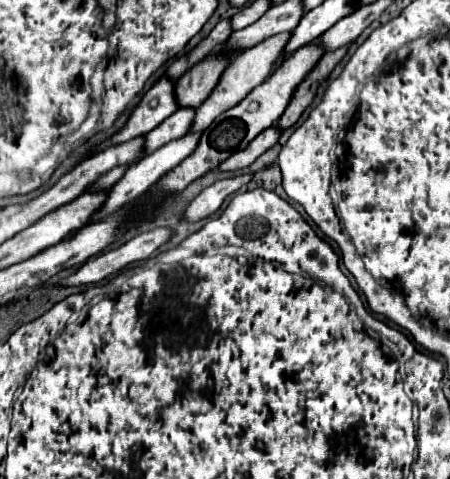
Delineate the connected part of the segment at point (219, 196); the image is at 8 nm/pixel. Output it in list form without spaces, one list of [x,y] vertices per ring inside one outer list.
[[[241,174],[235,178],[227,178],[227,180],[217,180],[215,184],[211,184],[209,188],[205,188],[185,210],[185,218],[189,222],[197,222],[203,220],[207,216],[211,216],[213,212],[217,212],[223,204],[223,200],[231,194],[235,194],[241,186],[245,186],[249,180],[253,178],[253,174]]]

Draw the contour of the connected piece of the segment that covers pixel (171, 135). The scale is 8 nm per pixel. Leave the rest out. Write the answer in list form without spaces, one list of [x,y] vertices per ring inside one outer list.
[[[179,108],[175,114],[171,114],[167,120],[163,120],[155,130],[147,134],[147,154],[155,152],[163,144],[187,134],[195,120],[195,108]]]

